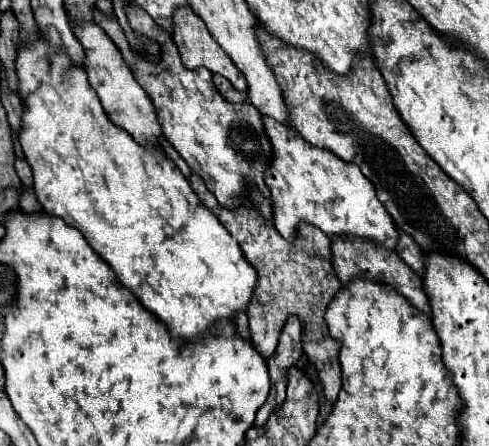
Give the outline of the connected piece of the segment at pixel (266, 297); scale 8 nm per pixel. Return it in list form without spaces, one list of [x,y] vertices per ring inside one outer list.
[[[192,175],[190,185],[200,197],[200,201],[220,219],[220,223],[238,241],[244,257],[250,263],[254,263],[258,271],[258,287],[246,311],[250,319],[250,333],[252,333],[254,347],[264,359],[270,359],[278,347],[280,331],[286,325],[288,317],[292,315],[298,317],[302,323],[302,349],[308,361],[318,371],[328,403],[334,405],[336,395],[340,391],[340,363],[338,363],[340,345],[330,337],[324,321],[324,313],[330,301],[340,291],[342,283],[332,267],[330,237],[312,225],[302,223],[302,227],[298,229],[298,239],[294,243],[288,243],[282,235],[278,235],[276,227],[272,225],[268,199],[262,199],[258,193],[252,193],[256,199],[254,207],[238,207],[236,211],[230,211],[218,205],[218,201],[212,197],[212,193],[206,189],[206,185],[198,175]]]

